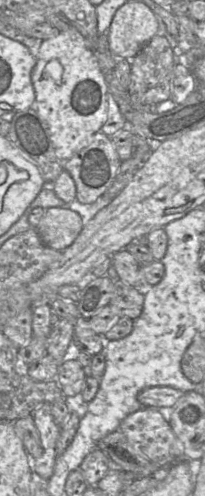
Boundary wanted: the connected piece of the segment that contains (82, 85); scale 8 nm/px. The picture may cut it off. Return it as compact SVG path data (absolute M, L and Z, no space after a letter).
M76 28L61 31L55 37L41 42L36 64L31 72L31 81L35 92L35 101L31 108L37 112L42 123L45 124L57 158L65 162L90 144L93 135L101 130L107 119L106 81L96 57L88 48L88 42Z

